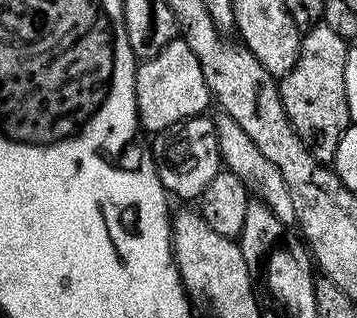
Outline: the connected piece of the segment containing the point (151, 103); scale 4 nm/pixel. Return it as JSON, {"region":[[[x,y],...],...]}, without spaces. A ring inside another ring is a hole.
{"region":[[[176,36],[167,43],[165,48],[161,48],[161,52],[157,52],[151,58],[144,58],[135,67],[135,103],[137,104],[137,112],[139,113],[139,125],[144,131],[151,130],[150,132],[158,132],[169,128],[173,124],[183,122],[186,118],[196,118],[197,115],[204,113],[208,108],[207,105],[212,105],[213,99],[211,97],[211,90],[207,86],[205,80],[205,72],[201,72],[201,64],[197,60],[197,56],[193,52],[193,48],[189,48],[189,44],[183,41],[182,37]]]}

